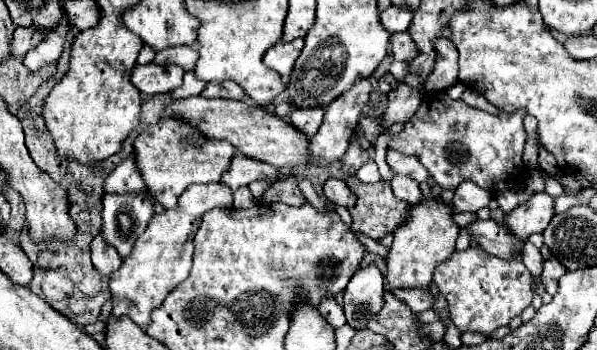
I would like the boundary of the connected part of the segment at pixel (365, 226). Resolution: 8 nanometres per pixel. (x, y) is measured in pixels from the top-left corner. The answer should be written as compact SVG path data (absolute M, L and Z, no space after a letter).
M347 178L349 188L357 196L357 202L351 212L351 230L373 240L381 240L385 234L393 232L405 218L409 210L409 202L401 202L393 196L389 182L365 184L359 178Z

